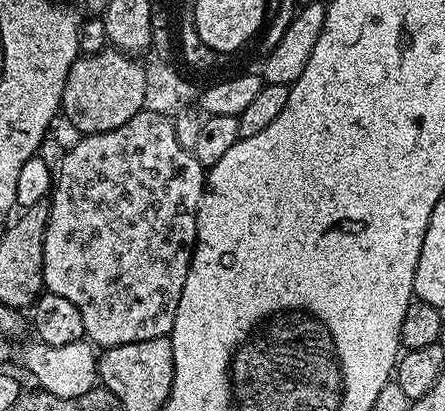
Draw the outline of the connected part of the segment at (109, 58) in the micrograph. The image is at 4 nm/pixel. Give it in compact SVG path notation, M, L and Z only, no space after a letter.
M106 46L99 52L78 55L71 70L67 74L67 82L63 86L61 99L62 115L67 116L70 124L80 135L106 133L118 129L124 122L130 121L139 111L144 109L144 86L146 65L140 59L125 55L112 46Z

